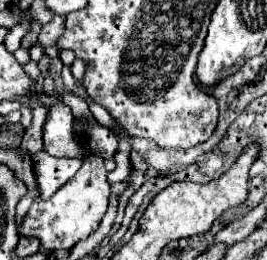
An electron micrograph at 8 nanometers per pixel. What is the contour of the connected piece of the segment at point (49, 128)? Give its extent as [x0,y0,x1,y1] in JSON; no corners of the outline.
[43,102,89,158]

